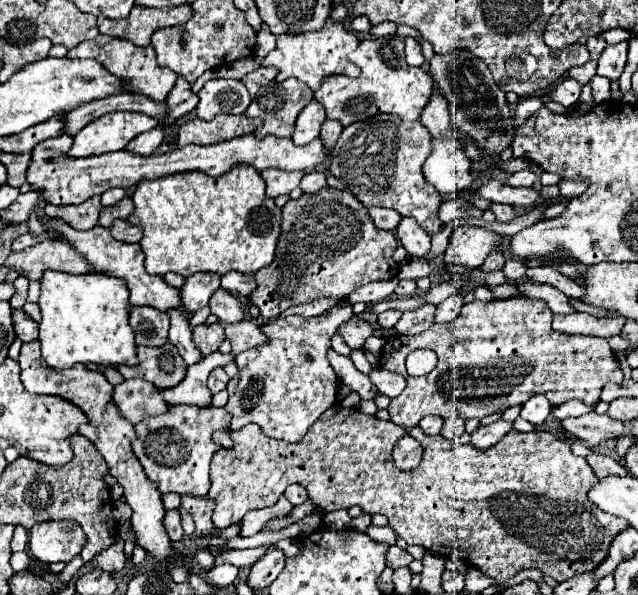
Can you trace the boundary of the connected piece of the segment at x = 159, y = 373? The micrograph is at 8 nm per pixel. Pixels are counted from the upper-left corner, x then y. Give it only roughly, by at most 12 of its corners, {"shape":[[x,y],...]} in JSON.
{"shape":[[174,345],[138,347],[140,365],[122,365],[124,379],[144,377],[176,387],[188,369]]}

